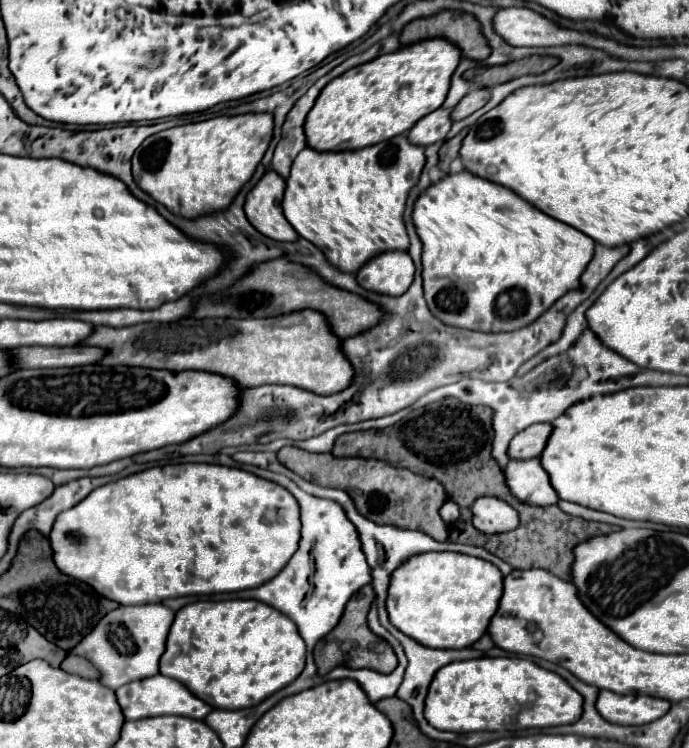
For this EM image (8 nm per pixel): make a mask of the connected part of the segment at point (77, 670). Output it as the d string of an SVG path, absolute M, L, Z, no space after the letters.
M68 654L68 658L62 662L60 668L70 672L70 674L88 678L88 680L100 680L100 672L96 670L96 666L92 662L88 662L88 660L80 658L80 656L74 656L74 654Z

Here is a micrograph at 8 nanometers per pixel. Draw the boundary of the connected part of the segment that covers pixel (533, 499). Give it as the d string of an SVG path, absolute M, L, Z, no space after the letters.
M540 458L510 460L508 466L504 468L504 474L508 488L522 502L536 506L550 506L560 500L550 484L548 472L540 464Z

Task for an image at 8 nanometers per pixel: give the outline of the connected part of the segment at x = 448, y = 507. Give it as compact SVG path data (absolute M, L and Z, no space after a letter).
M448 500L448 502L440 508L440 516L444 518L444 522L452 524L452 522L458 520L458 516L460 516L460 508L458 508L458 504L456 504L454 500Z

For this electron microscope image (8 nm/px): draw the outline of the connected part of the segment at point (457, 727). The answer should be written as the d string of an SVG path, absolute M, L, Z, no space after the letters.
M476 658L452 662L436 672L424 708L426 720L438 730L478 732L478 730L520 730L574 724L582 716L582 696L556 672L544 670L526 658Z

